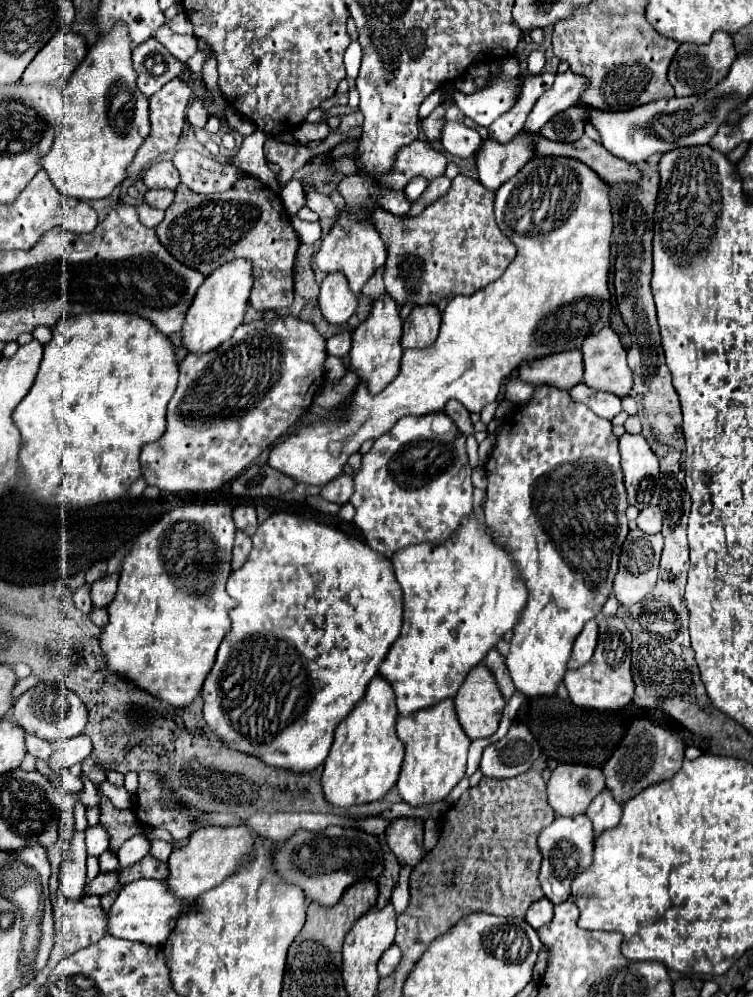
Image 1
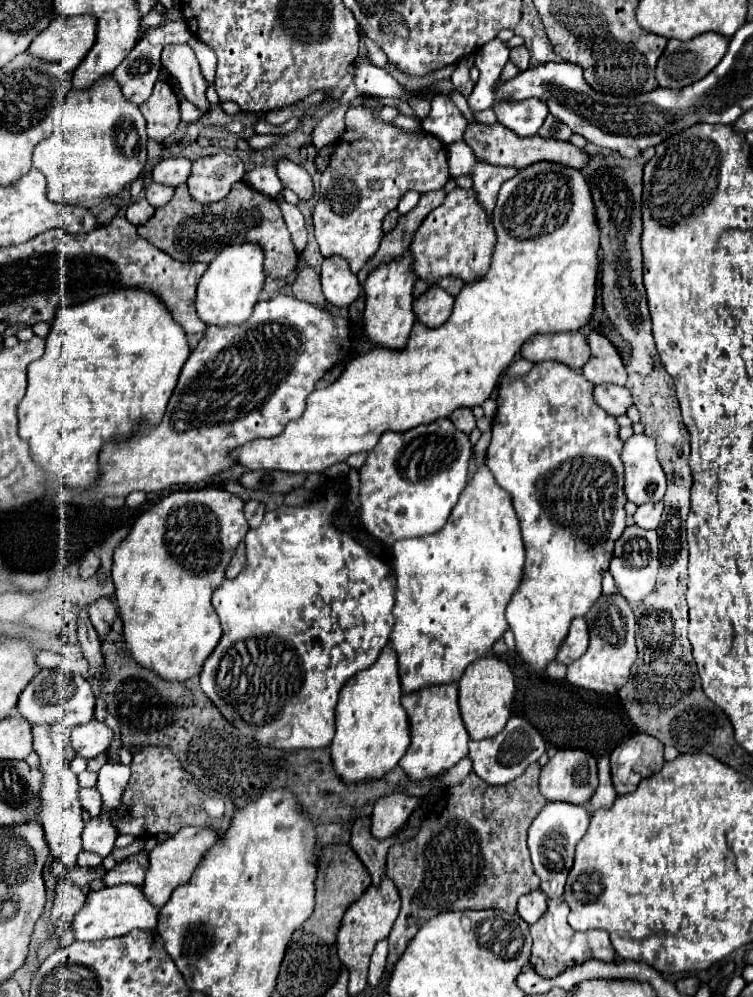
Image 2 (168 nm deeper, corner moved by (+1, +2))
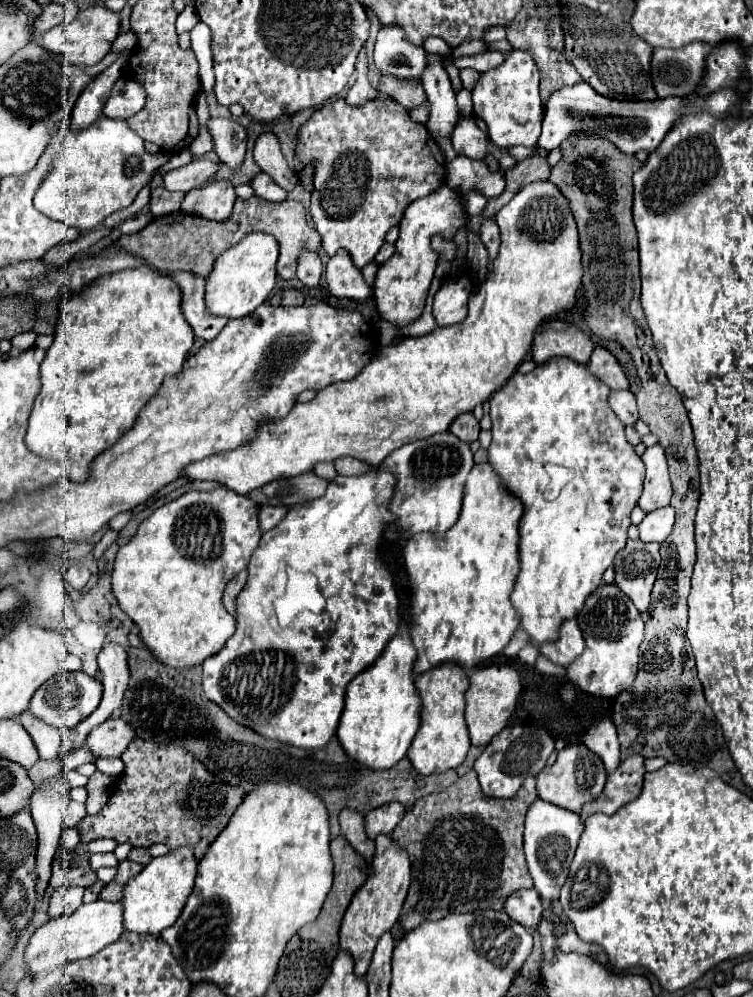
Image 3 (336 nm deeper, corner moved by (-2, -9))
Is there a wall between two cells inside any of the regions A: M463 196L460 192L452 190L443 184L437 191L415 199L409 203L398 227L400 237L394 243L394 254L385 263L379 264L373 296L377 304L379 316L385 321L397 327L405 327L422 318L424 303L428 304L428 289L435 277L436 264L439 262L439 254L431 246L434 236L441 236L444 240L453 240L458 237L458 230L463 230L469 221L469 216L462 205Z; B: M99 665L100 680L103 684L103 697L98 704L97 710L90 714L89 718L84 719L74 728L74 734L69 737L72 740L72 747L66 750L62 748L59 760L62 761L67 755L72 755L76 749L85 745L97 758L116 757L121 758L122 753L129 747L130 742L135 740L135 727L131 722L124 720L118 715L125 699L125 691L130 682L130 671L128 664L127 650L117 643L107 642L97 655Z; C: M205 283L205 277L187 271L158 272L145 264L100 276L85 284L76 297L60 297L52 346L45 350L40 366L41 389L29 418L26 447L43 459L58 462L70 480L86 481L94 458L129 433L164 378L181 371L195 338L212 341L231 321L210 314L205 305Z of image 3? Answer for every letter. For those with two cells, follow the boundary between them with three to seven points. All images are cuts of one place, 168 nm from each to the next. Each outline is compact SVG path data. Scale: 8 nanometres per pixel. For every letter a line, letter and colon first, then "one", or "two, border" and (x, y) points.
A: one
B: two, border (117, 715), (107, 718), (96, 726), (84, 739), (85, 744)
C: two, border (163, 273), (167, 274), (181, 291), (181, 311), (195, 337)

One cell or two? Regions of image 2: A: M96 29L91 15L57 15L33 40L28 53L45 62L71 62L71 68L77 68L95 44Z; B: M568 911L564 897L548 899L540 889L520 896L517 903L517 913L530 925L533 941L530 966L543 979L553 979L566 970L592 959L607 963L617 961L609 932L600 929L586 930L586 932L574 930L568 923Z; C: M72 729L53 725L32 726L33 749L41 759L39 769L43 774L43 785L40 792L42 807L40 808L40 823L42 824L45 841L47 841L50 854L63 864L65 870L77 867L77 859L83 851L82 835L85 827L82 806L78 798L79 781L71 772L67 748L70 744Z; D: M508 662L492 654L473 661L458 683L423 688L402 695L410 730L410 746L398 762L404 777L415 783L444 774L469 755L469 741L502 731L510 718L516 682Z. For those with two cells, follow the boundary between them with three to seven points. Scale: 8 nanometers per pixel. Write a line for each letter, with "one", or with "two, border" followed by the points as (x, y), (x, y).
A: one
B: two, border (548, 899), (546, 910), (543, 914), (536, 921), (529, 924)
C: one
D: two, border (458, 683), (458, 709), (464, 728), (471, 739)

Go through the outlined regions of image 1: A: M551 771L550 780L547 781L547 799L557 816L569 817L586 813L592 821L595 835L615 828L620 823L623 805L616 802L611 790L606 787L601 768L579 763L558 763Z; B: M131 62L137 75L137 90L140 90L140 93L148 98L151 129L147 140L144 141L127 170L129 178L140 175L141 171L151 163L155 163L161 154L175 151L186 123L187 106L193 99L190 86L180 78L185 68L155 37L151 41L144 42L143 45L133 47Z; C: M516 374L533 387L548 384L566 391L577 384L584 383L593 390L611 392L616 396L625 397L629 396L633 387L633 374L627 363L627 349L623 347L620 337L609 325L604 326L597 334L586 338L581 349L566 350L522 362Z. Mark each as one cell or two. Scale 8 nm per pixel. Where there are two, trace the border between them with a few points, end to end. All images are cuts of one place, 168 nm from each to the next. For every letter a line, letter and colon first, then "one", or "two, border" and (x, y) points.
A: two, border (605, 786), (591, 800), (585, 812)
B: two, border (179, 77), (176, 76), (170, 79), (148, 98)
C: two, border (581, 349), (583, 366), (583, 382)

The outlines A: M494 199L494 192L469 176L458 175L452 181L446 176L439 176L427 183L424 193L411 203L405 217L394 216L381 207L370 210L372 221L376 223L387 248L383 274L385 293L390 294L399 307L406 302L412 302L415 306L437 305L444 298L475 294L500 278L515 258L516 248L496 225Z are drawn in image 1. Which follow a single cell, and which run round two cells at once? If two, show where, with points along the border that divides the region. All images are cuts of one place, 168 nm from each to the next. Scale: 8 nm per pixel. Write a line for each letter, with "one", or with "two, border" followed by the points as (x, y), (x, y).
A: two, border (451, 181), (449, 189), (445, 194), (427, 205), (415, 216), (405, 217)

